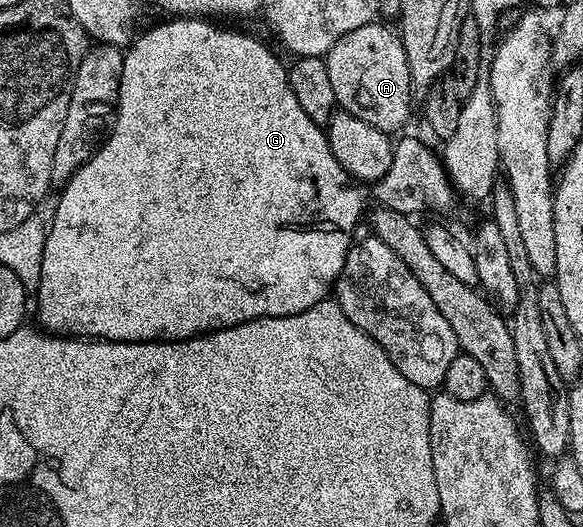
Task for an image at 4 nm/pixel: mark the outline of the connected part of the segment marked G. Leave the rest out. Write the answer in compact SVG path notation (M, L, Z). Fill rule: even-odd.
M169 17L166 20L166 23L157 23L154 27L147 28L141 36L137 35L128 44L127 50L124 52L123 77L117 102L117 121L105 144L69 178L64 187L60 188L58 195L61 196L57 199L57 207L52 208L53 220L49 222L47 241L43 245L43 277L39 281L39 289L35 292L37 319L45 326L42 328L46 332L66 337L80 337L85 341L107 343L175 343L177 339L193 339L197 335L210 335L212 331L222 331L252 319L287 317L295 313L303 313L330 298L339 273L343 269L343 261L347 261L347 253L354 244L352 231L357 223L362 222L363 216L366 214L365 195L361 192L362 184L350 177L339 165L339 161L335 161L329 144L324 142L323 127L314 123L306 113L303 113L298 98L292 92L286 64L281 64L280 57L263 40L256 39L255 36L248 35L245 31L232 31L229 27L216 27L213 24L216 22L205 17Z

